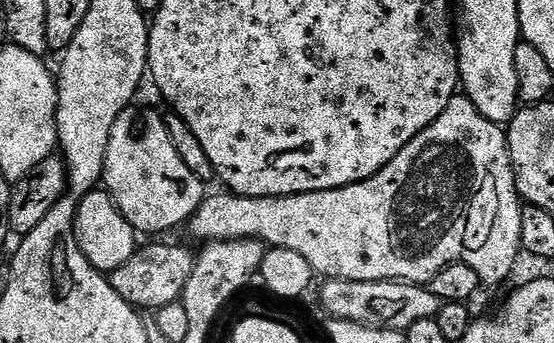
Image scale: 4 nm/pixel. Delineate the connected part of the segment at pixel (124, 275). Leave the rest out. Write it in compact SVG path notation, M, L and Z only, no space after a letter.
M144 245L141 249L139 246L122 267L110 274L112 289L136 310L155 311L183 298L193 264L194 253L180 245Z

